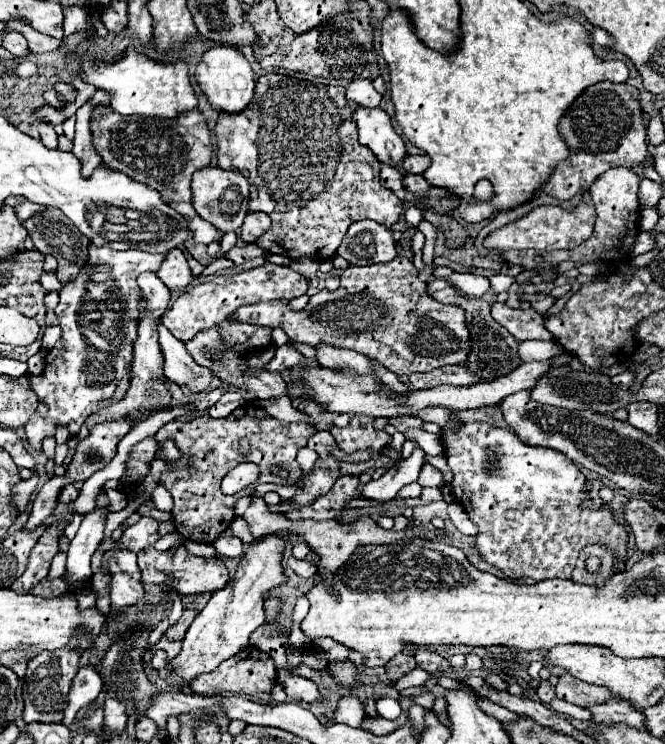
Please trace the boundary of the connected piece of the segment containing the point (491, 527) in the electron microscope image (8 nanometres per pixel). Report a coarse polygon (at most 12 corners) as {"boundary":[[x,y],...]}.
{"boundary":[[465,423],[451,495],[507,579],[569,579],[625,527],[563,453]]}

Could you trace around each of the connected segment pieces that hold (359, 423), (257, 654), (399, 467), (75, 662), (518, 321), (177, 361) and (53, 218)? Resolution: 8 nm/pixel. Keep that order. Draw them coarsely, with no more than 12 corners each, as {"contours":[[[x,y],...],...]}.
{"contours":[[[353,417],[347,427],[331,425],[345,455],[371,451],[377,457],[391,435],[373,429],[373,417]],[[255,647],[197,677],[195,693],[273,703],[277,665]],[[425,451],[393,463],[379,479],[363,485],[361,497],[393,499],[417,481]],[[89,647],[41,651],[27,663],[25,723],[61,723],[63,703]],[[493,303],[491,315],[515,339],[553,335],[535,309]],[[163,325],[157,331],[165,377],[191,391],[207,391],[215,373],[189,357],[185,343]],[[59,209],[25,225],[67,285],[87,265],[89,239]]]}

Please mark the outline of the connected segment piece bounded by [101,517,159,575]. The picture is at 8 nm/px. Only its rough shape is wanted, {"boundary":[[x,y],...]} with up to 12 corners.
{"boundary":[[143,517],[127,527],[103,555],[101,573],[117,549],[139,553],[157,541],[159,521]]}

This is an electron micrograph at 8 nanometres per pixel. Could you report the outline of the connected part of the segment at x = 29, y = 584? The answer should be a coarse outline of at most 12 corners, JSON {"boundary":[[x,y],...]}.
{"boundary":[[55,519],[31,551],[25,573],[13,581],[15,593],[31,593],[47,577],[67,521]]}

